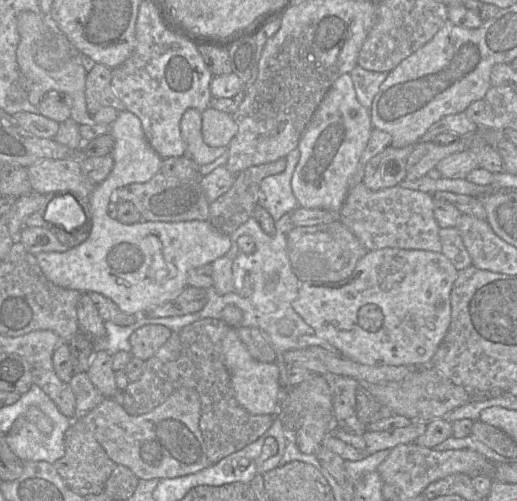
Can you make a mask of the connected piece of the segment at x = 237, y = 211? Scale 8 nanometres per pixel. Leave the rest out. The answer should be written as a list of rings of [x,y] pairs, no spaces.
[[[284,157],[238,173],[231,188],[209,204],[208,221],[218,231],[230,235],[253,215],[261,181],[283,172],[285,167]]]

